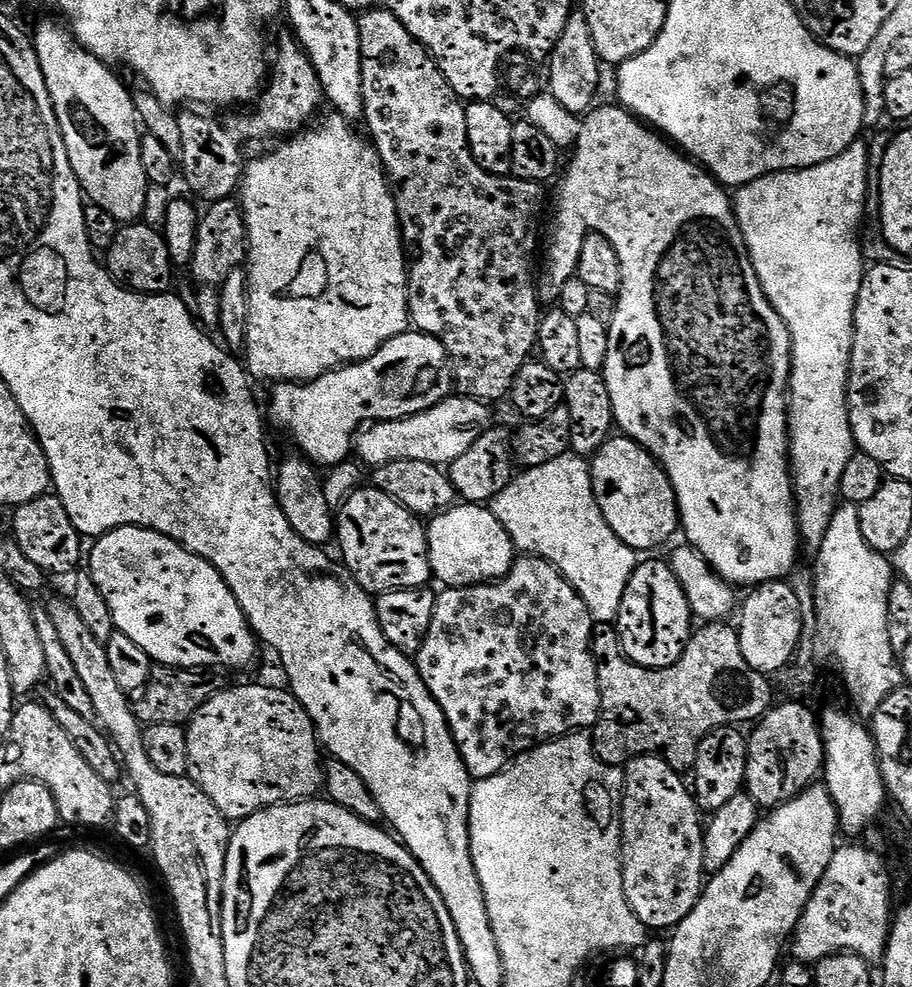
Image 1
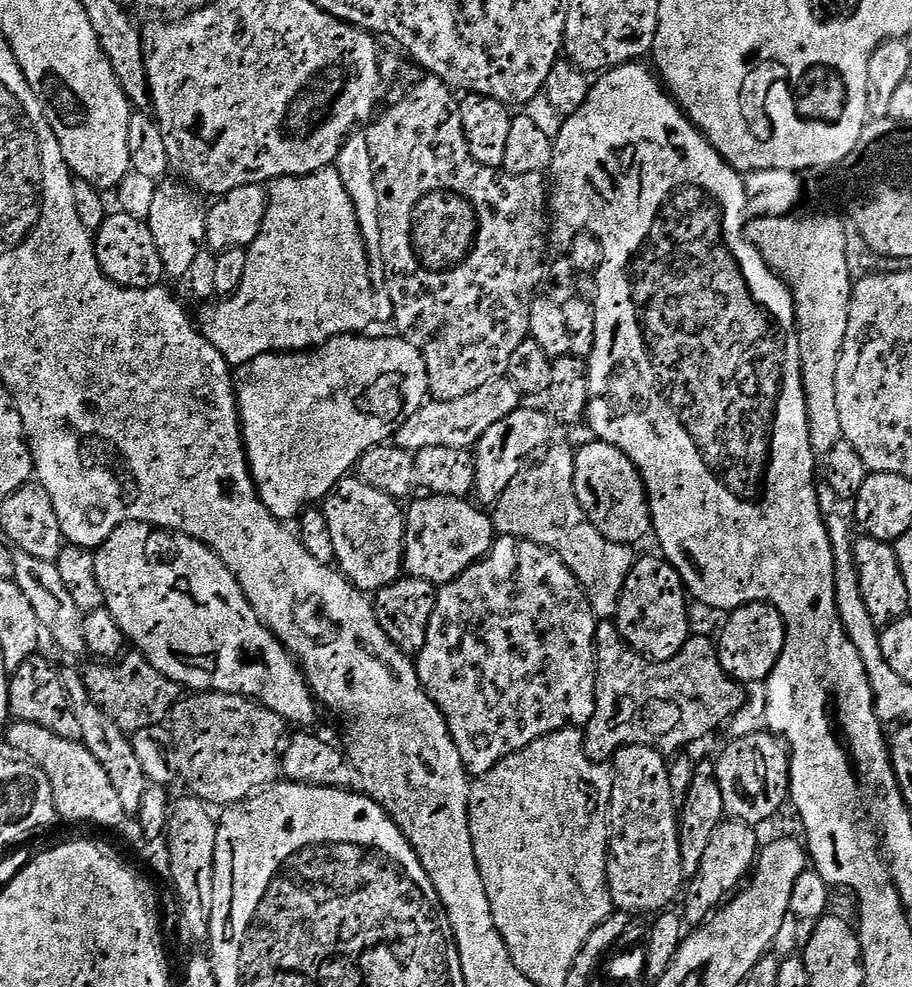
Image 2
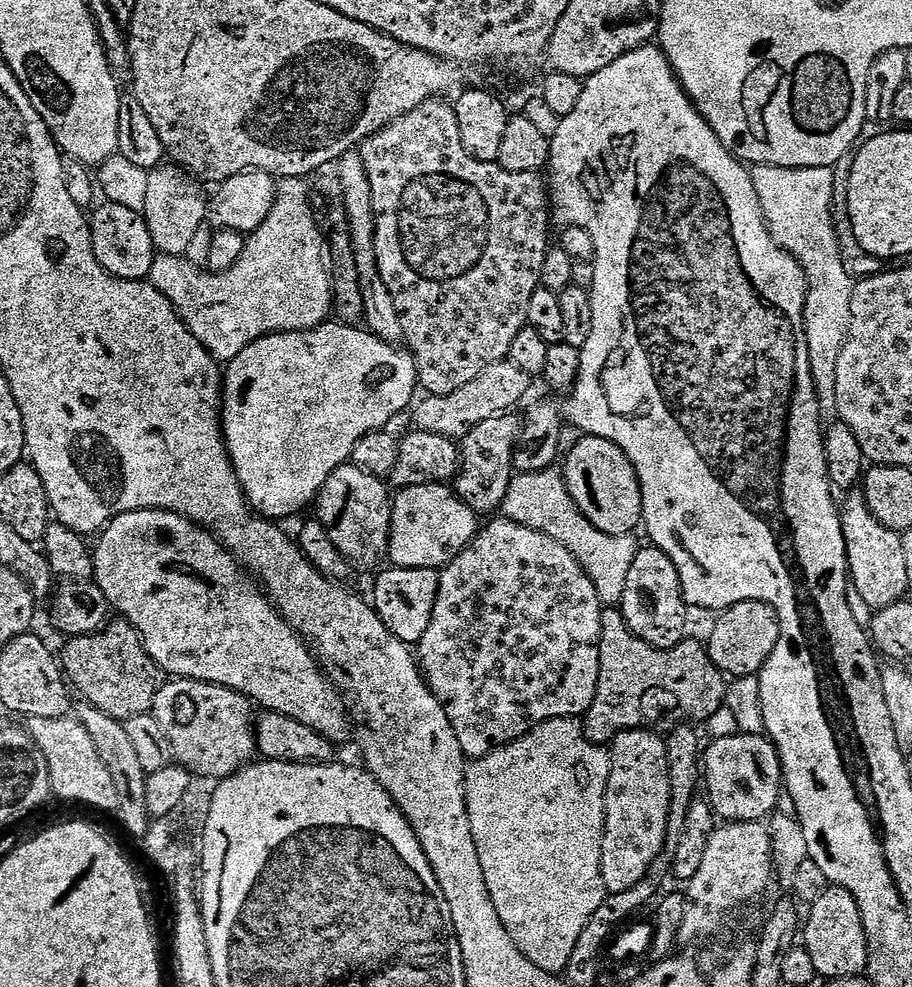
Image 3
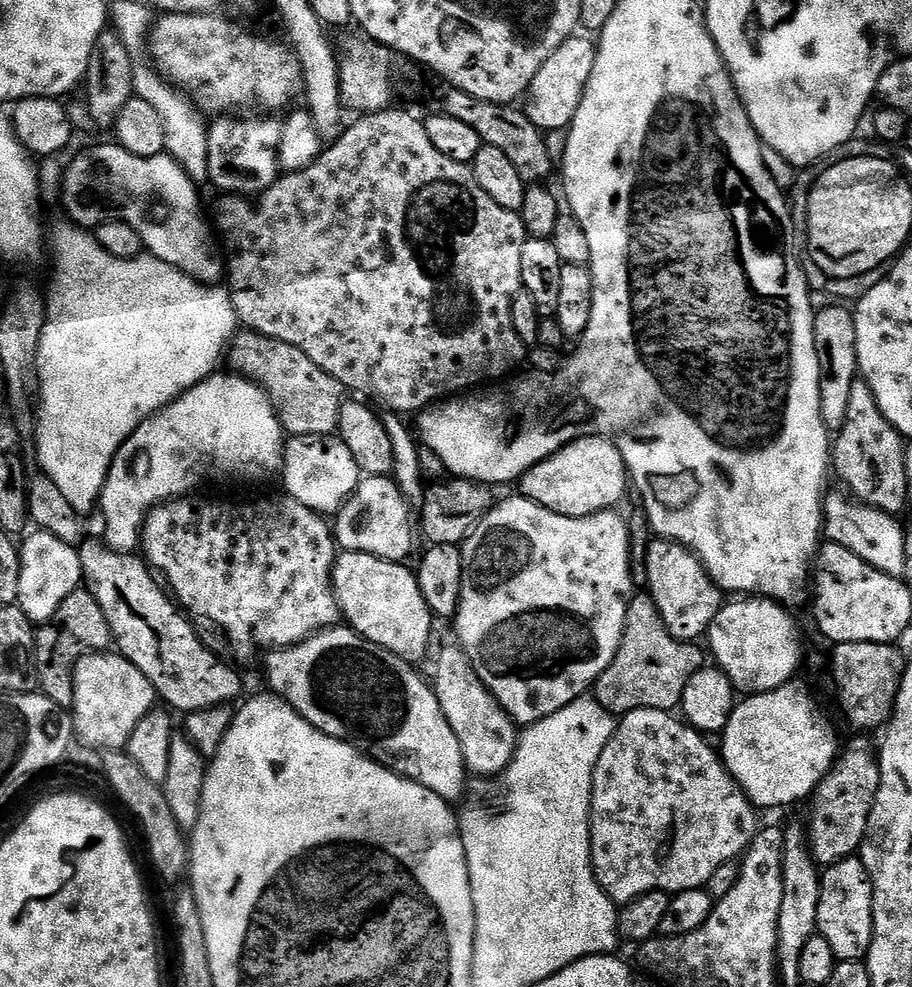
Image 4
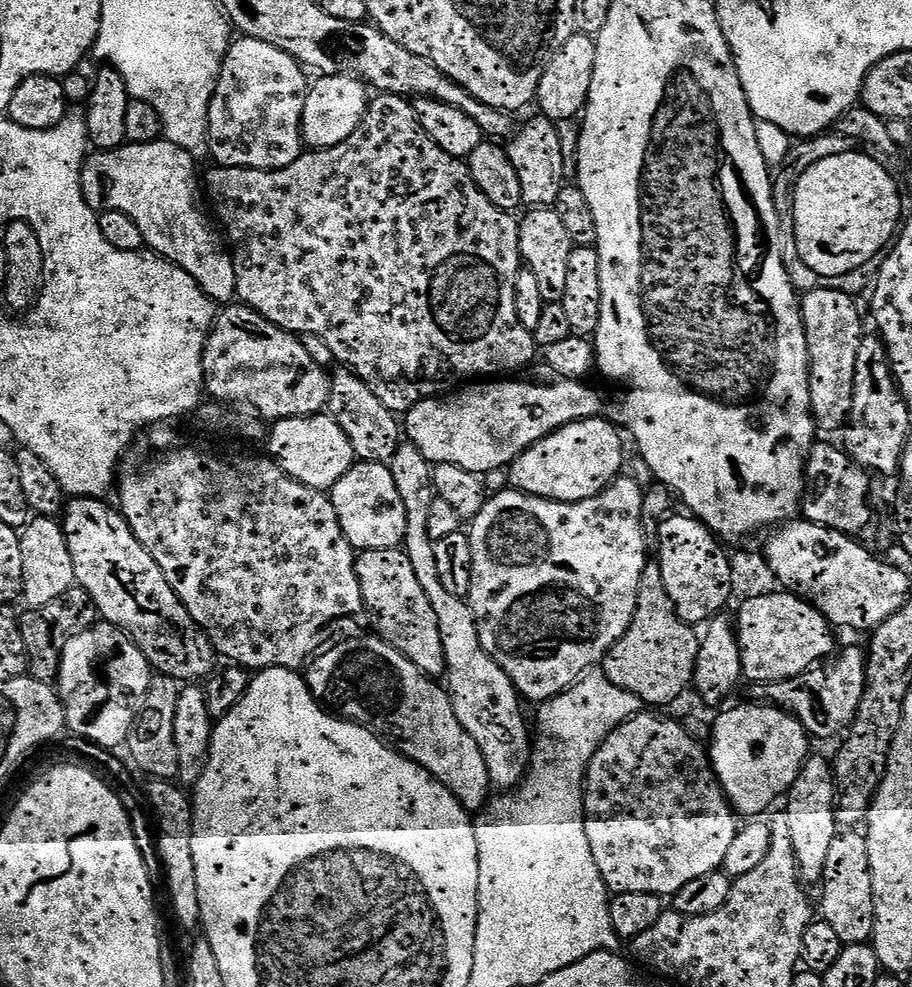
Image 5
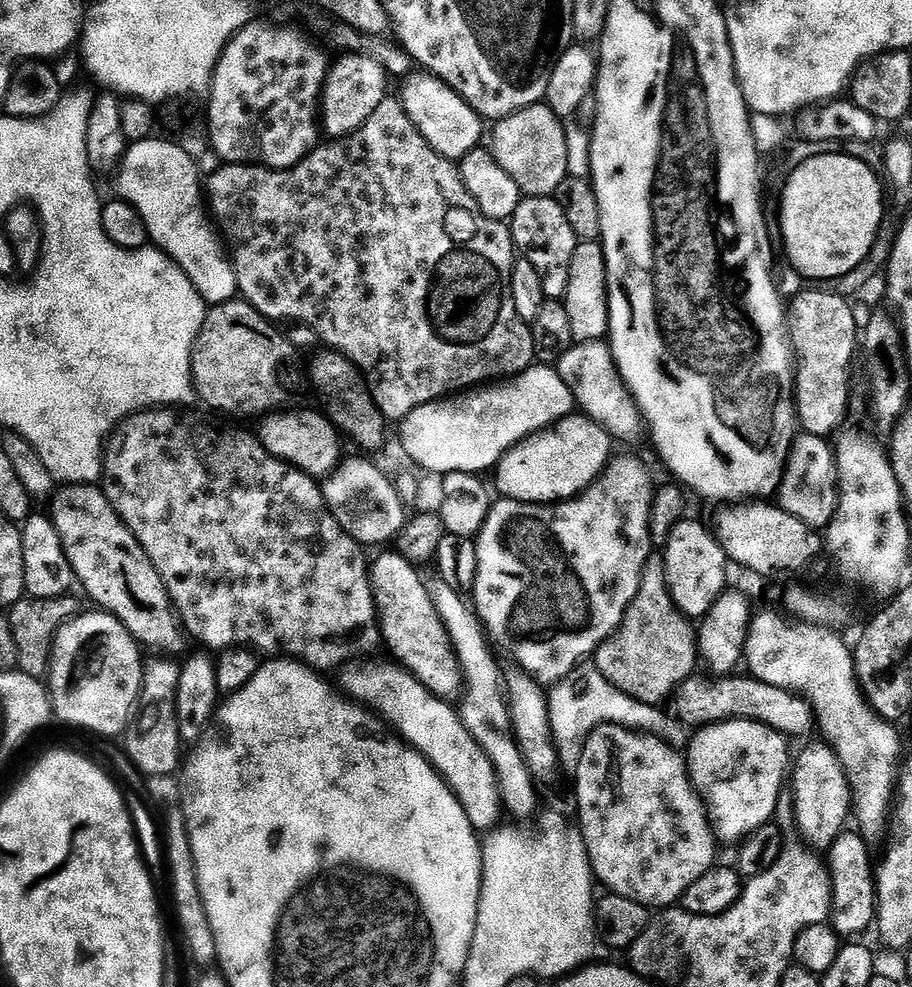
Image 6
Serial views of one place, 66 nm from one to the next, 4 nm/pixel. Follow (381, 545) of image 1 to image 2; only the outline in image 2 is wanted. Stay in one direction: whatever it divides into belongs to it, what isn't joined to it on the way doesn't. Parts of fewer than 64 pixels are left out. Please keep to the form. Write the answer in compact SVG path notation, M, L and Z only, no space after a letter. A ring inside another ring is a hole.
M349 474L336 483L323 501L322 511L328 523L335 563L352 584L365 594L375 594L401 579L404 567L406 516L393 497ZM367 524L377 524L380 536L364 536Z

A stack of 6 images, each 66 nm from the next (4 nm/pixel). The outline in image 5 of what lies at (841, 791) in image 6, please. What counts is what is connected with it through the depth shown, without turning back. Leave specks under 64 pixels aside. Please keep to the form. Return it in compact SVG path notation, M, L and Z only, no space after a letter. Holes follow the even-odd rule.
M816 755L802 771L786 797L786 817L784 823L790 835L795 854L797 879L803 885L819 885L823 881L826 857L830 845L838 834L835 814L835 778L833 769L821 755Z

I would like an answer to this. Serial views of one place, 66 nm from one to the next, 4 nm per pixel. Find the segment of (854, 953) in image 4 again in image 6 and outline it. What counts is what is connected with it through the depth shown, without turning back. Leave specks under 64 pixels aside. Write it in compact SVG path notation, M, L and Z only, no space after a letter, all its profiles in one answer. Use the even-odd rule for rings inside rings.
M844 830L826 852L826 863L832 874L832 914L830 923L841 937L856 938L859 932L873 927L876 918L876 877L874 858L859 831Z

